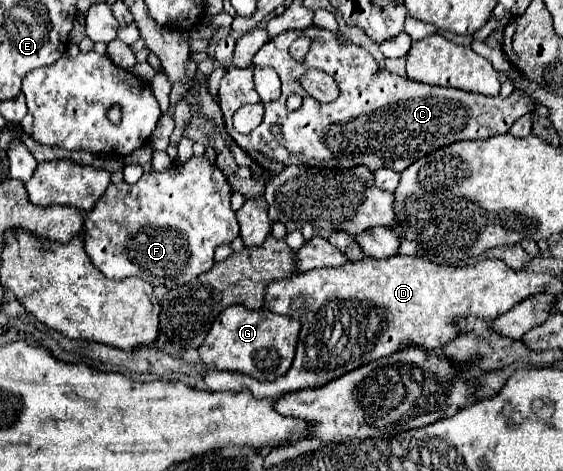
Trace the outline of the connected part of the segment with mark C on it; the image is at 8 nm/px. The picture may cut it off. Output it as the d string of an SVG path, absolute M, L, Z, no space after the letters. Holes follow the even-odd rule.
M309 26L305 30L287 30L271 38L255 54L253 66L229 68L219 86L219 106L225 116L227 134L269 174L279 174L289 164L319 168L327 164L339 168L353 168L361 164L367 166L371 172L379 168L403 172L407 166L411 166L421 156L433 152L435 148L453 144L457 140L477 140L505 134L515 120L519 120L523 114L533 112L535 104L537 102L533 102L527 94L517 90L513 90L509 98L491 98L457 88L413 82L381 68L377 60L355 42L339 40L335 32L317 26ZM301 36L311 38L311 48L303 62L293 60L293 56L289 54L289 46ZM255 66L271 66L277 70L281 78L281 96L265 104L263 122L253 132L239 134L233 128L235 110L245 104L261 102L253 84ZM309 68L319 68L335 78L341 90L337 100L321 104L301 90L299 78ZM291 94L303 96L303 104L295 112L289 112L285 108L285 100ZM271 124L281 126L281 136L275 136L271 132ZM277 146L285 148L285 152L289 154L287 160L277 162Z

